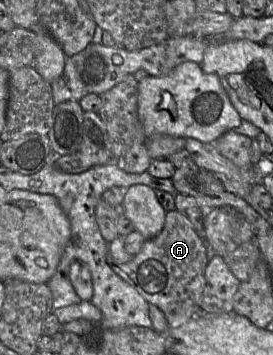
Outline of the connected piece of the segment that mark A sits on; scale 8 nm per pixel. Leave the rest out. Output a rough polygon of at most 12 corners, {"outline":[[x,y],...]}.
{"outline":[[187,218],[162,231],[120,278],[179,327],[201,311],[214,255]]}

